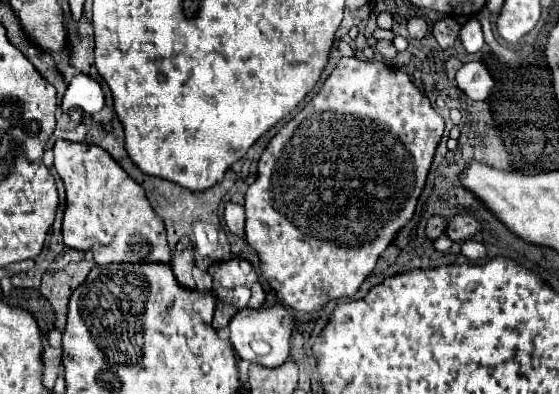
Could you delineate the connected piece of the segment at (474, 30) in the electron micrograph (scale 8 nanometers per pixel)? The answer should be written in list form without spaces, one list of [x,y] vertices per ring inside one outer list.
[[[471,17],[463,27],[461,27],[461,43],[465,47],[467,53],[477,53],[483,45],[483,31],[481,31],[481,23],[477,17]]]

